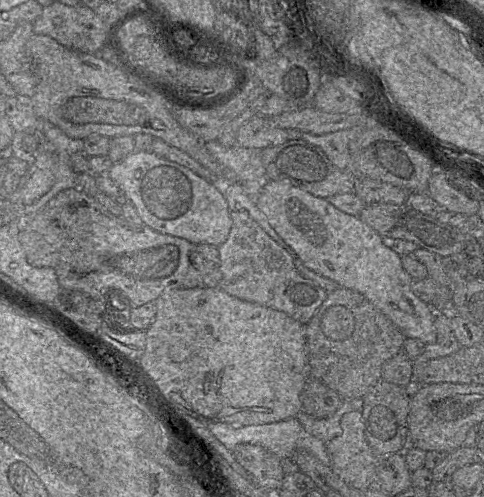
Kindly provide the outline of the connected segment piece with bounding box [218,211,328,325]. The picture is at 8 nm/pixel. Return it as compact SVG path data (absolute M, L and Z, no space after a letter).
M231 211L232 227L227 240L218 247L220 289L238 299L263 305L286 313L306 325L327 298L328 293L314 281L304 278L295 268L290 254L278 245L246 211Z

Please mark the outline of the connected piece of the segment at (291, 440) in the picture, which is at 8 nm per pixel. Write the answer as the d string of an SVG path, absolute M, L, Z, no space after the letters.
M297 418L247 426L234 426L227 422L214 422L208 425L210 432L230 451L239 444L261 445L279 458L292 457L297 449L304 449L319 459L324 465L330 465L330 459L326 449L326 443L309 434Z

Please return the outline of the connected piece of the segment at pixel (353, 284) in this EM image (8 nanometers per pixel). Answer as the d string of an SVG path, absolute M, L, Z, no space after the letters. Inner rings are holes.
M263 181L264 187L255 199L258 209L266 216L271 227L289 245L303 264L319 275L327 277L340 287L361 293L403 333L406 338L416 338L425 345L436 342L435 312L411 290L412 278L401 264L401 256L384 245L382 237L359 217L337 209L324 198L316 197L287 181Z

